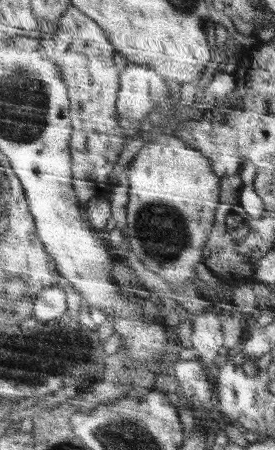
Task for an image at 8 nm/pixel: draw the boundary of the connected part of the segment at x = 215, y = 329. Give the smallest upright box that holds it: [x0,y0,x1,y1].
[189,309,226,369]

